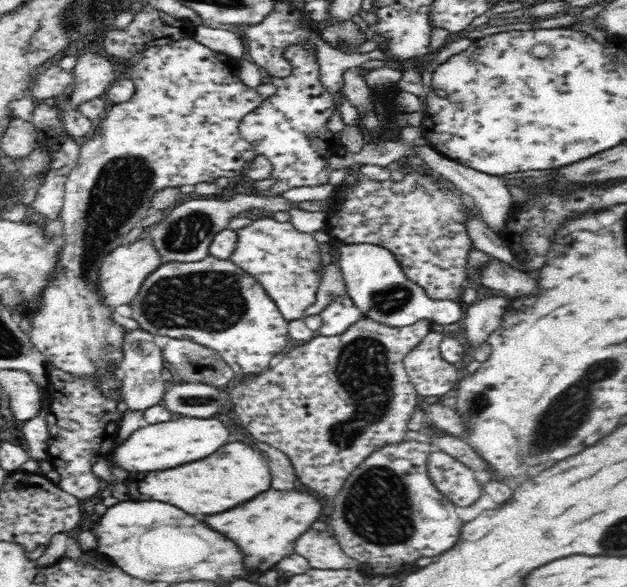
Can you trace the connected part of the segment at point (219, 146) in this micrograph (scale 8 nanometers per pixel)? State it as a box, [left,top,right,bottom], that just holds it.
[29,37,262,377]

